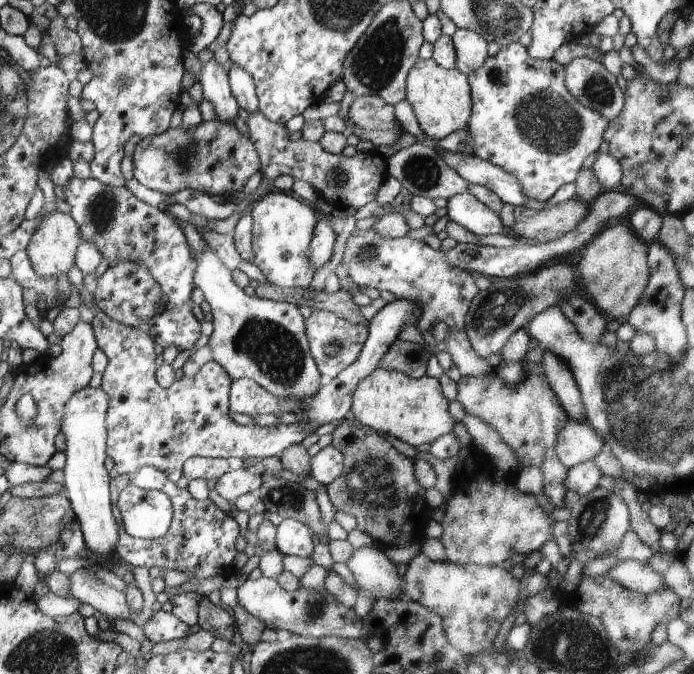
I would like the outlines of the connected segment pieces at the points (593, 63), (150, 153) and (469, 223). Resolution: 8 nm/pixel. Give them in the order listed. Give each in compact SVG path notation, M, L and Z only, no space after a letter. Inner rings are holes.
M577 57L565 68L566 85L574 98L584 107L600 113L612 122L622 112L625 105L624 89L618 85L618 80L600 61L594 57Z
M219 119L214 121L202 122L195 127L182 127L167 130L152 137L144 137L137 144L133 160L133 177L144 184L146 188L152 188L156 192L162 192L171 195L180 189L192 189L206 193L215 199L215 196L230 196L234 192L238 192L244 182L248 180L248 176L256 174L262 169L262 162L258 160L258 150L249 136L242 136L232 123L220 123Z
M468 192L455 194L448 199L443 213L477 237L481 234L503 234L505 229L500 215Z

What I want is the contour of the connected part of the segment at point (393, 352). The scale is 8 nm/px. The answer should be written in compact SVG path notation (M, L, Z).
M396 339L389 351L380 359L377 368L400 371L412 378L426 375L429 354L418 343Z

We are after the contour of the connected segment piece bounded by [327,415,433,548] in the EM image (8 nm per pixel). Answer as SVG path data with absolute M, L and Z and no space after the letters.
M352 415L338 424L332 432L332 443L344 455L344 472L327 486L328 496L333 504L335 512L342 511L354 515L357 520L357 529L366 532L381 547L393 547L398 544L408 544L412 540L412 530L416 528L414 516L420 516L420 526L423 530L424 525L430 520L432 508L425 501L426 489L414 478L415 464L410 458L402 456L400 452L384 435L380 435L374 429L365 427Z

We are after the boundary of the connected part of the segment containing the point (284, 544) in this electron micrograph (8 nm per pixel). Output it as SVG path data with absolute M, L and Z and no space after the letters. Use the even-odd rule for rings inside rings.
M284 519L277 526L274 548L283 555L310 557L314 550L312 531L296 519Z

